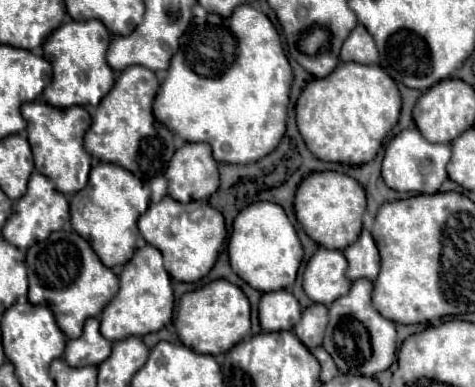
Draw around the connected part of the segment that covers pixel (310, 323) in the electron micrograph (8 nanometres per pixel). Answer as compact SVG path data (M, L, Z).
M313 303L303 309L303 319L293 327L293 333L301 339L307 349L321 345L323 331L327 327L327 307L321 303Z

